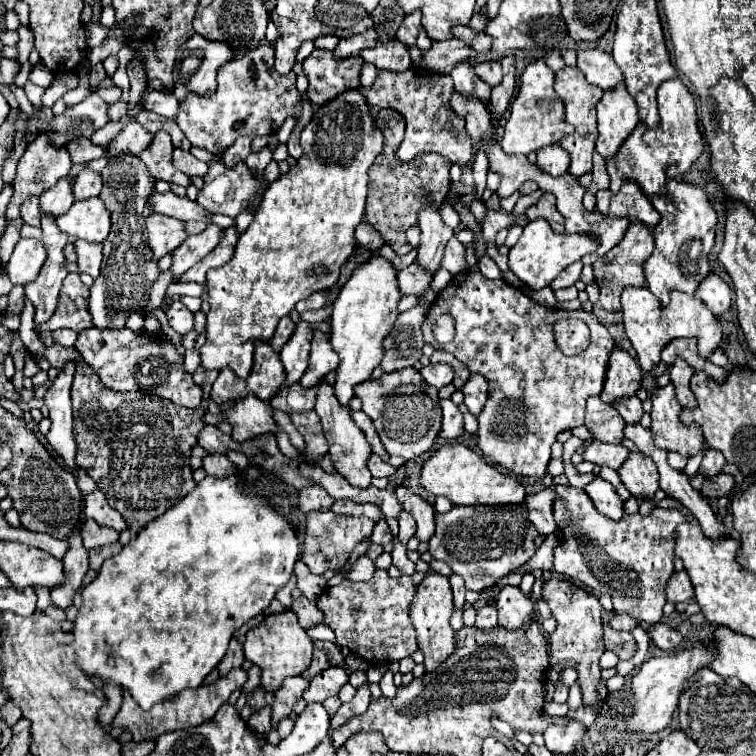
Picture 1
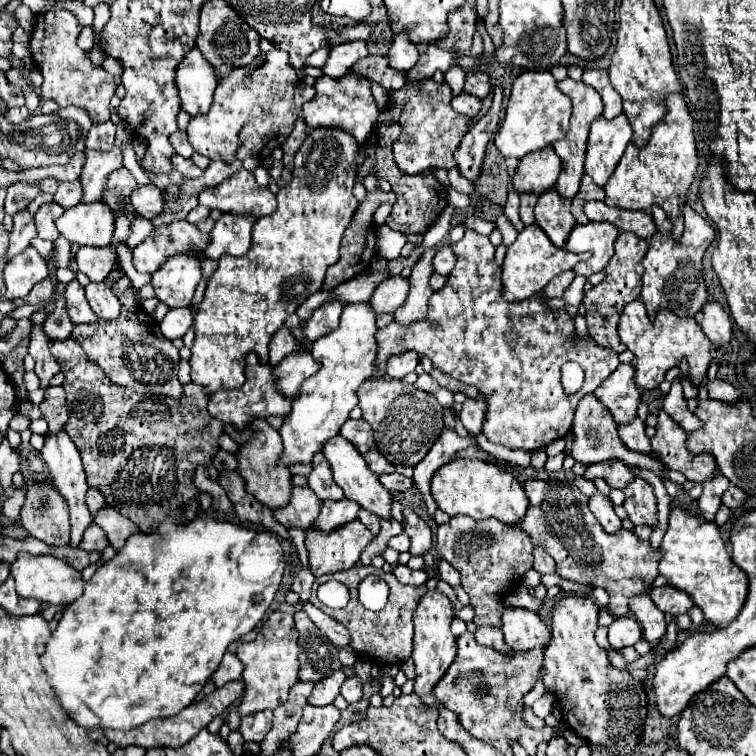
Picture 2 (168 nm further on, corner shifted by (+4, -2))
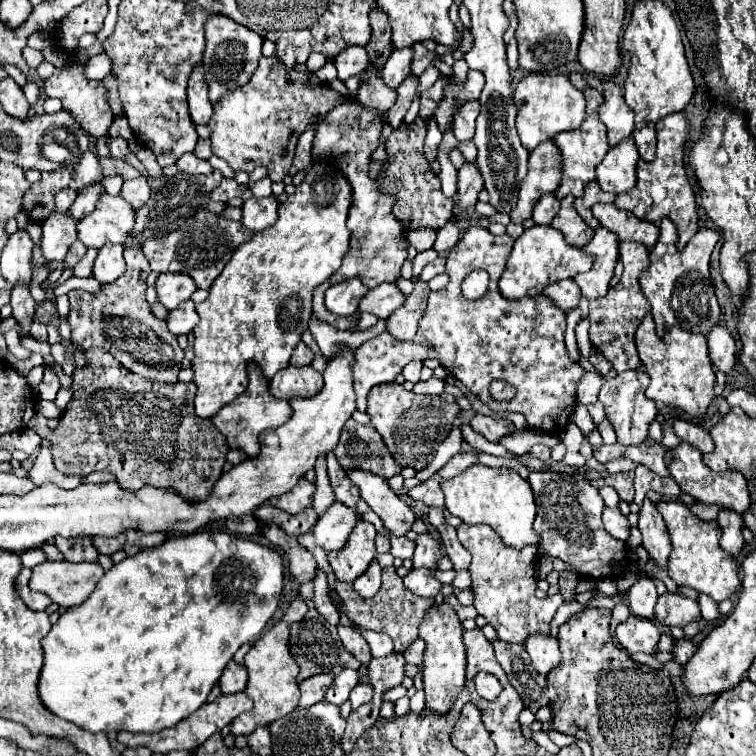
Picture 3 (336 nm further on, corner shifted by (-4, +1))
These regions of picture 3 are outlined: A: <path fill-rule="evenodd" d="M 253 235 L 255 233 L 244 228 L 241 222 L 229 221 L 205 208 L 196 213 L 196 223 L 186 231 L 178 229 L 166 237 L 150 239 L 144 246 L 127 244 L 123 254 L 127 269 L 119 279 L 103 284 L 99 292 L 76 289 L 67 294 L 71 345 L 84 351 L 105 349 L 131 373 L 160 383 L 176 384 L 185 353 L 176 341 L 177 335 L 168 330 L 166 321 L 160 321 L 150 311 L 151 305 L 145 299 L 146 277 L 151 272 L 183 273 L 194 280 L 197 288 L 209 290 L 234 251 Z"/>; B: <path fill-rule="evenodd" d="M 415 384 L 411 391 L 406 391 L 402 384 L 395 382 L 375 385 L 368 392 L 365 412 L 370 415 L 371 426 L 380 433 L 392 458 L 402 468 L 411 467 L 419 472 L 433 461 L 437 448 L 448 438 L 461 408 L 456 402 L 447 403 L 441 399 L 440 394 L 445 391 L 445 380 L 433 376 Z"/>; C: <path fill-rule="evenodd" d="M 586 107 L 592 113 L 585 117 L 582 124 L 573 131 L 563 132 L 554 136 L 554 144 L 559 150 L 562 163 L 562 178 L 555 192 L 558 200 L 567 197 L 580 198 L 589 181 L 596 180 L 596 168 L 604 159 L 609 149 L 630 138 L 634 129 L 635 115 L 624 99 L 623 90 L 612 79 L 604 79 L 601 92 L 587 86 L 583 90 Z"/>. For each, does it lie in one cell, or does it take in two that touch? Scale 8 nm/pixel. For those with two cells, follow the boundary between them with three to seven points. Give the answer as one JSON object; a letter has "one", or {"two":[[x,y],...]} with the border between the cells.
{"A":{"two":[[142,246],[141,251],[148,261],[151,271]]},"B":{"two":[[411,391],[416,394],[437,394],[439,396]]},"C":{"two":[[601,92],[602,102],[597,109],[597,116],[606,130],[607,142],[611,147]]}}

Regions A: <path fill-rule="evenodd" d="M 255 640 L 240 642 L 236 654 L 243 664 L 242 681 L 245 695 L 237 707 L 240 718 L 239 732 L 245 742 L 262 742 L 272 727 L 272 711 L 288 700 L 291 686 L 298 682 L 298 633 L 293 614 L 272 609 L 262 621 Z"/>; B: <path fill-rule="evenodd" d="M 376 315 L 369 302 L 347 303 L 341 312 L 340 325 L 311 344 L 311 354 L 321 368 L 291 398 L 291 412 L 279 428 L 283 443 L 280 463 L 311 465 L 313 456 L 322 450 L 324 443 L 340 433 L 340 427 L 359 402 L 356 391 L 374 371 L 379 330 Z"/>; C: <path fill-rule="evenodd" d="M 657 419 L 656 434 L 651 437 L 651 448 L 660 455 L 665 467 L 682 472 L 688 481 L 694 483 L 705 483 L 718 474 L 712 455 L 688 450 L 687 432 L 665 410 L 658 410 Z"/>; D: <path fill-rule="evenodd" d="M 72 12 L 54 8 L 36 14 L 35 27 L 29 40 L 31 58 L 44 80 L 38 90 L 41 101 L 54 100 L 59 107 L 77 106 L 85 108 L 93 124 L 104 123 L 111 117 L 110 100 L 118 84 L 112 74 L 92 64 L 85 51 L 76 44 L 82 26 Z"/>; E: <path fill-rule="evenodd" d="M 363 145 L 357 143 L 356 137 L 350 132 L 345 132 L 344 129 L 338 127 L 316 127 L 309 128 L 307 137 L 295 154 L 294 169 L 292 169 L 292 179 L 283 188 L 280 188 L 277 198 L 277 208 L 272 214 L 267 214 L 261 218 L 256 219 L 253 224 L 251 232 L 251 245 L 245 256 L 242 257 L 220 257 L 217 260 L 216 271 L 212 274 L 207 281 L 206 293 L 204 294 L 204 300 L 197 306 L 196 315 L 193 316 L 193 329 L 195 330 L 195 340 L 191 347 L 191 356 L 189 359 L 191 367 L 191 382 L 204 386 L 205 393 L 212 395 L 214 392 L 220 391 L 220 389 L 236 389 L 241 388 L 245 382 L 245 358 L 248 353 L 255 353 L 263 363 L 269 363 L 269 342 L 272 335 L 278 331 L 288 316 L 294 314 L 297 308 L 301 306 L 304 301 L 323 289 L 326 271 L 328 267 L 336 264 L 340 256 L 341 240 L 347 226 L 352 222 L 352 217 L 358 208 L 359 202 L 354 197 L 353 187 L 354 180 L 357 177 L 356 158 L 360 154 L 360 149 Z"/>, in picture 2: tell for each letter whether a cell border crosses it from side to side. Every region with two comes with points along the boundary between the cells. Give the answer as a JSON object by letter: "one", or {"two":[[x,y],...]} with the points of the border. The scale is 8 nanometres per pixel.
{"A":{"two":[[272,710],[267,708],[241,716]]},"B":"one","C":"one","D":"one","E":"one"}

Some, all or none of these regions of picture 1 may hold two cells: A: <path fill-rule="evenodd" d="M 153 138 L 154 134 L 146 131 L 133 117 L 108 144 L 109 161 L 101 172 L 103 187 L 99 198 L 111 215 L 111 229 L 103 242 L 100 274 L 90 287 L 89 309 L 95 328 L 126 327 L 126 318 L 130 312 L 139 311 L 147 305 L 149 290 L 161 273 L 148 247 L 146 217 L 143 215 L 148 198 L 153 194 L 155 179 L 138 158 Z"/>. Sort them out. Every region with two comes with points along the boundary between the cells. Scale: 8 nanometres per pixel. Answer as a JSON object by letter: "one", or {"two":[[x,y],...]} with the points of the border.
{"A":{"two":[[137,156],[123,153],[114,155],[109,159]]}}

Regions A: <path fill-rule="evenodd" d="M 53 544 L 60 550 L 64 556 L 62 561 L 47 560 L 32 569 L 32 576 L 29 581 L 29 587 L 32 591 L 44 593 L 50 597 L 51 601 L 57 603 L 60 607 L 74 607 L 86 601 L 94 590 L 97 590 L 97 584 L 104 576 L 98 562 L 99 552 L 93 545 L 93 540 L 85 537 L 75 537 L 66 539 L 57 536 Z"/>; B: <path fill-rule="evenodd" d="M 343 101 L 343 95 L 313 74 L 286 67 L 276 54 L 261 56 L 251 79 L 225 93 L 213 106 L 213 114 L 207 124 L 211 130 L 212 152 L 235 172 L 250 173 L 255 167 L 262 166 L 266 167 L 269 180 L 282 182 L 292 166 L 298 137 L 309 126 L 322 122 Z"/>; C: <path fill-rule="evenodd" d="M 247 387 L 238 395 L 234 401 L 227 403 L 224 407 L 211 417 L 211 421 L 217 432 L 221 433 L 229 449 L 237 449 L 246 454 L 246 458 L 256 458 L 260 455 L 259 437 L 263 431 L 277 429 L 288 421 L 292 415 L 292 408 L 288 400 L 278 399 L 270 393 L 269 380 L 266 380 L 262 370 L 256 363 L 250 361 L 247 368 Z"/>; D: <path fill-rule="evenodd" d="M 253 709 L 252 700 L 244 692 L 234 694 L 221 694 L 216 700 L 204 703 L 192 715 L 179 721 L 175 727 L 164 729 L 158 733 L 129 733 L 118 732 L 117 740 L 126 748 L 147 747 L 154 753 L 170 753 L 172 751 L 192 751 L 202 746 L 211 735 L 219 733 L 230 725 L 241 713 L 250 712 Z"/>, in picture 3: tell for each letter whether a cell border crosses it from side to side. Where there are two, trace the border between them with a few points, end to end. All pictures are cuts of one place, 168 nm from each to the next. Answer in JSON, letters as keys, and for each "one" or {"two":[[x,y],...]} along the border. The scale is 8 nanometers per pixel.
{"A":{"two":[[64,560],[80,561],[96,562]]},"B":"one","C":"one","D":"one"}

